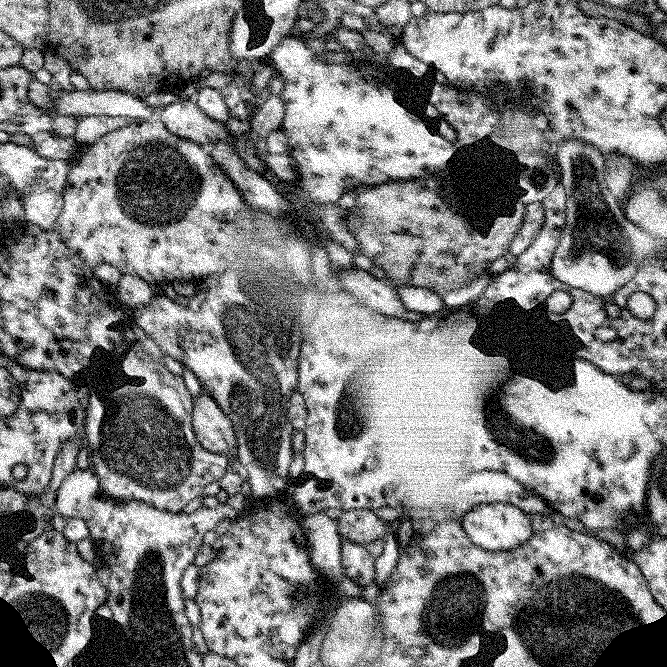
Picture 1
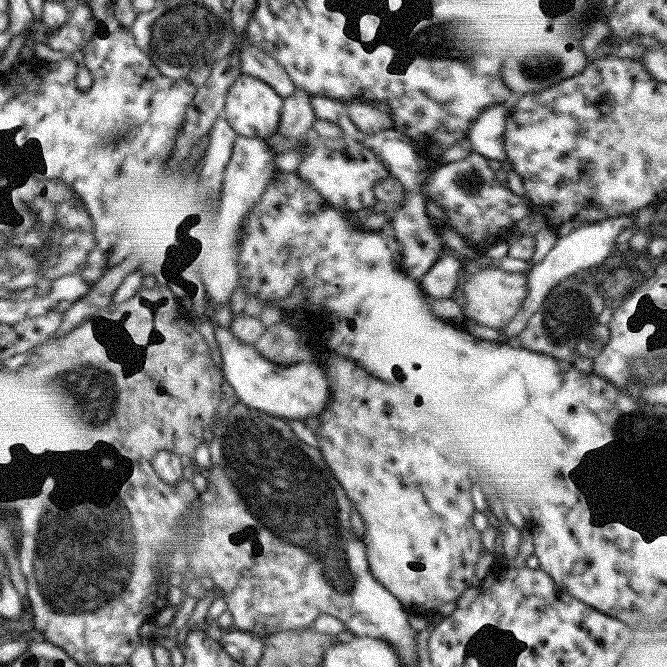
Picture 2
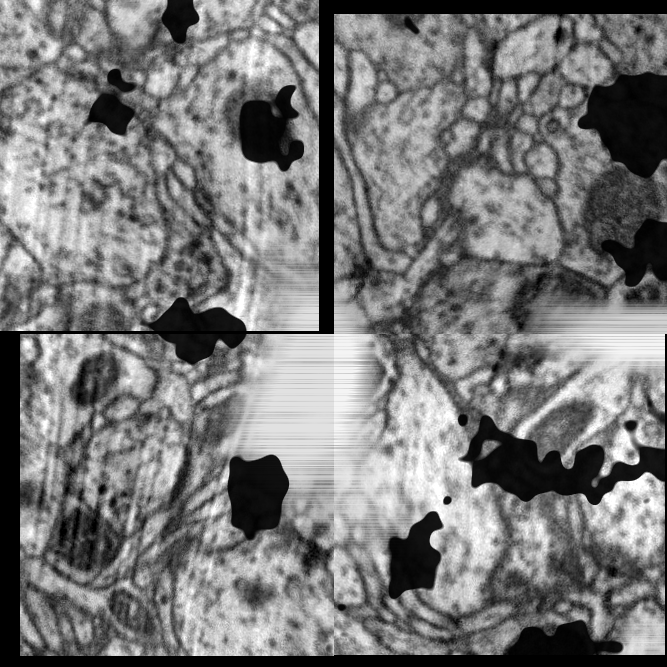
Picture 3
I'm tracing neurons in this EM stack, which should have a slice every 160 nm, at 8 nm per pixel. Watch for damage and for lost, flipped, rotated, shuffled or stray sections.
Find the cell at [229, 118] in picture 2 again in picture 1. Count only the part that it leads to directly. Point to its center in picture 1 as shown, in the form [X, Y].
[495, 527]

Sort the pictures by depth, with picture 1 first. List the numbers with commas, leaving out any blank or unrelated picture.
1, 3, 2

